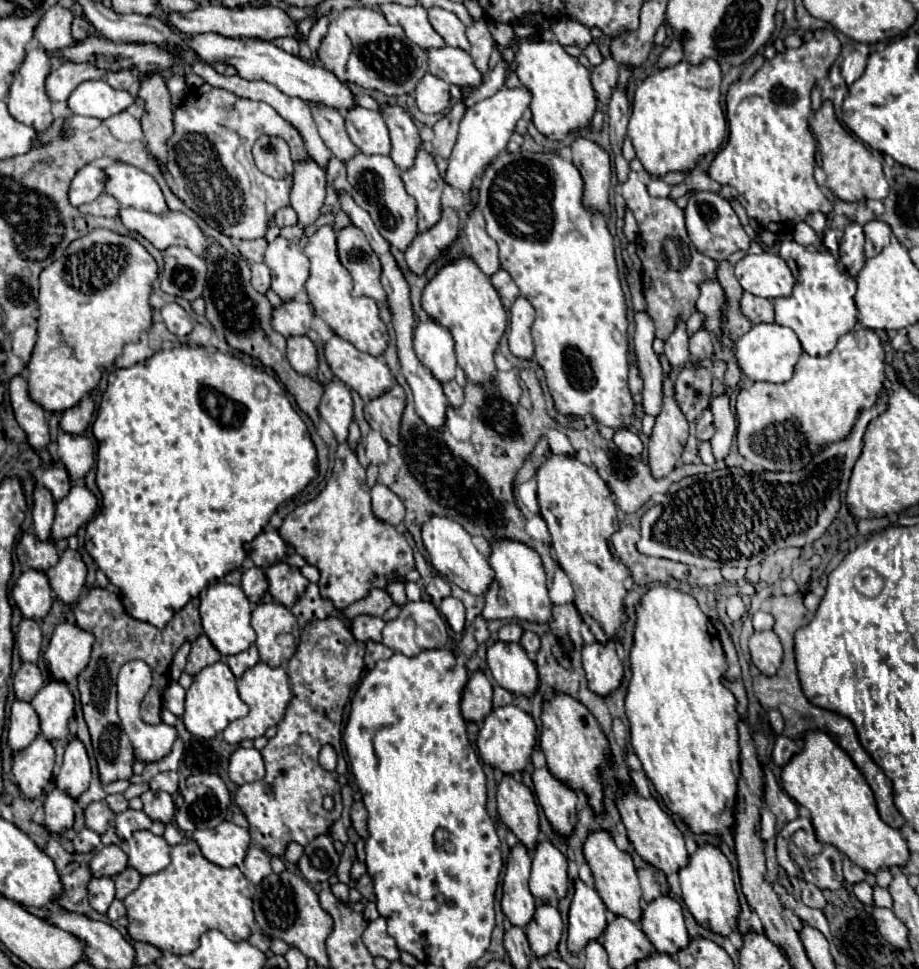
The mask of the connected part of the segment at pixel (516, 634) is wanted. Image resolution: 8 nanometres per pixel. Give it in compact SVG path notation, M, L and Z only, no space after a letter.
M506 624L506 626L502 626L500 630L498 630L498 638L502 640L502 642L520 642L520 636L522 636L522 626L518 626L518 624Z

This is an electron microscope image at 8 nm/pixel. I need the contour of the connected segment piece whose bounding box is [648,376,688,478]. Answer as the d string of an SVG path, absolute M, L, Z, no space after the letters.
M674 376L664 378L662 410L656 416L656 426L648 442L648 464L654 478L672 472L688 440L688 420L680 412L674 398Z

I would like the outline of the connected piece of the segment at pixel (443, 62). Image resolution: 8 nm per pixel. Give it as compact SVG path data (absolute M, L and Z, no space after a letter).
M428 48L428 72L456 86L478 86L480 72L472 64L472 58L462 48Z

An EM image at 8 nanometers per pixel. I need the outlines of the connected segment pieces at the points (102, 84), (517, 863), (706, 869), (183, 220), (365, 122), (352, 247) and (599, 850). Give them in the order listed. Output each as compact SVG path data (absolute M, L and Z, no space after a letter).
M86 80L68 98L68 108L80 116L106 120L126 110L134 98L124 90L114 90L106 80Z
M518 842L516 846L510 848L506 860L501 909L512 924L522 928L530 922L536 908L536 898L528 890L528 876L530 876L530 854L526 846Z
M698 844L696 852L690 854L688 864L680 868L680 886L682 886L682 900L692 912L692 916L706 928L728 936L730 932L736 932L736 920L740 914L738 894L734 888L734 876L732 866L728 858L722 854L722 850L714 844Z
M120 208L118 216L126 230L142 234L158 250L166 250L168 246L186 246L194 254L202 256L208 246L206 236L198 228L198 224L184 212L170 210L164 216L156 216L154 212Z
M356 106L352 112L344 112L344 120L346 132L358 150L364 154L390 154L388 128L380 112Z
M346 226L338 230L338 258L354 280L354 296L370 296L374 300L386 300L386 292L380 284L380 262L372 252L364 232L360 228Z
M596 830L596 832L590 832L584 842L584 858L592 870L594 888L598 890L606 908L612 910L614 914L620 914L620 916L626 916L626 918L638 922L640 914L642 914L642 908L640 908L642 892L640 892L636 868L634 868L630 854L616 846L616 842L608 830Z

